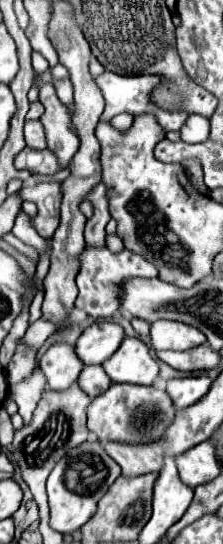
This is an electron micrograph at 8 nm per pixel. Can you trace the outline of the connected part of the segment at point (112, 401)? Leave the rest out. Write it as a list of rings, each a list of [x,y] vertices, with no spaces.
[[[111,384],[107,392],[97,396],[87,408],[87,426],[101,442],[123,442],[123,444],[147,444],[165,438],[167,426],[175,420],[177,408],[165,390],[155,386],[135,384]]]

